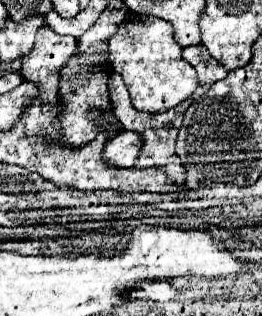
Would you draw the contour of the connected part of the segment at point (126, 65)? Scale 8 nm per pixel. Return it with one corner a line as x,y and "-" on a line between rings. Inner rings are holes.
135,16
131,22
123,22
117,34
109,40
109,56
113,72
123,76
129,90
133,108
149,114
167,112
191,98
197,88
197,74
189,62
181,58
183,48
175,42
173,26
165,20

